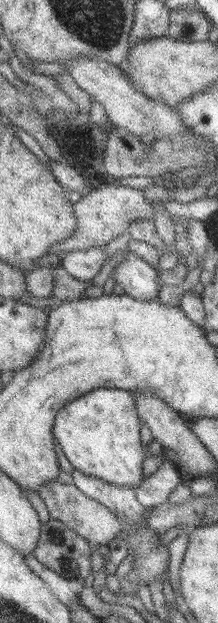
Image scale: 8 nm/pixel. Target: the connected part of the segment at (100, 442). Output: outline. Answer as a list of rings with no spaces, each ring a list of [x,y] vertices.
[[[99,388],[67,403],[60,410],[53,434],[74,469],[117,487],[135,489],[144,480],[143,464],[147,458],[140,429],[141,421],[131,391]]]

